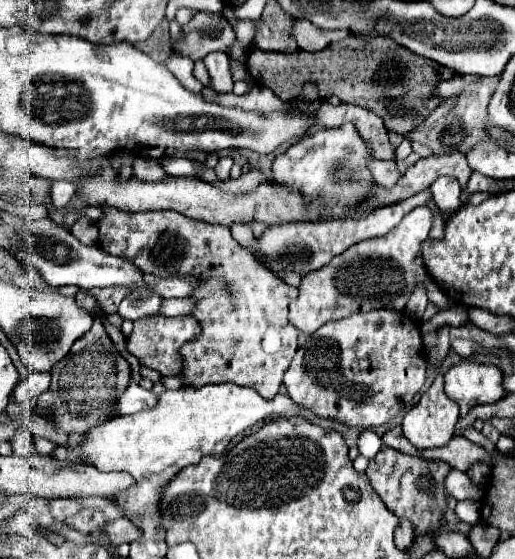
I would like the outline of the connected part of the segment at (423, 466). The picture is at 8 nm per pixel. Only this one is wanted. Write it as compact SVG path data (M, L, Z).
M386 445L380 447L378 455L370 459L366 477L370 479L374 491L378 497L398 515L398 519L408 519L414 525L416 535L420 533L432 533L436 527L440 527L440 519L446 509L446 489L444 489L444 477L448 475L450 467L442 461L428 461L422 457L404 455L396 449L390 449Z

